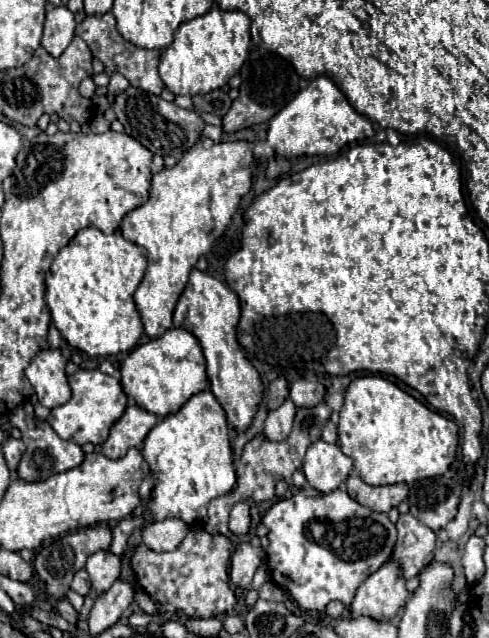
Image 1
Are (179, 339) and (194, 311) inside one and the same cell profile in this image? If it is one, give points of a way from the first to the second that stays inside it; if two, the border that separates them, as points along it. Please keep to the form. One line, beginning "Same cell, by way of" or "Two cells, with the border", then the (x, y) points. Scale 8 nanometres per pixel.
Two cells, with the border (173, 327), (187, 330), (197, 339), (205, 357), (209, 389)

